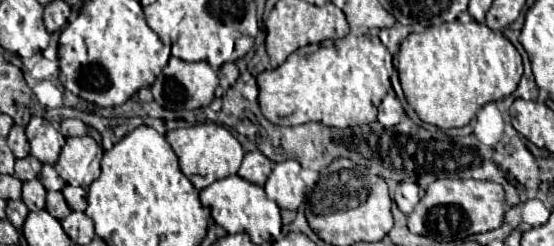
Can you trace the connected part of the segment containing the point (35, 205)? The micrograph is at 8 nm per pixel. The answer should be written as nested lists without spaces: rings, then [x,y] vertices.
[[[35,178],[29,182],[23,182],[23,198],[21,198],[29,210],[43,210],[45,208],[45,188]]]

